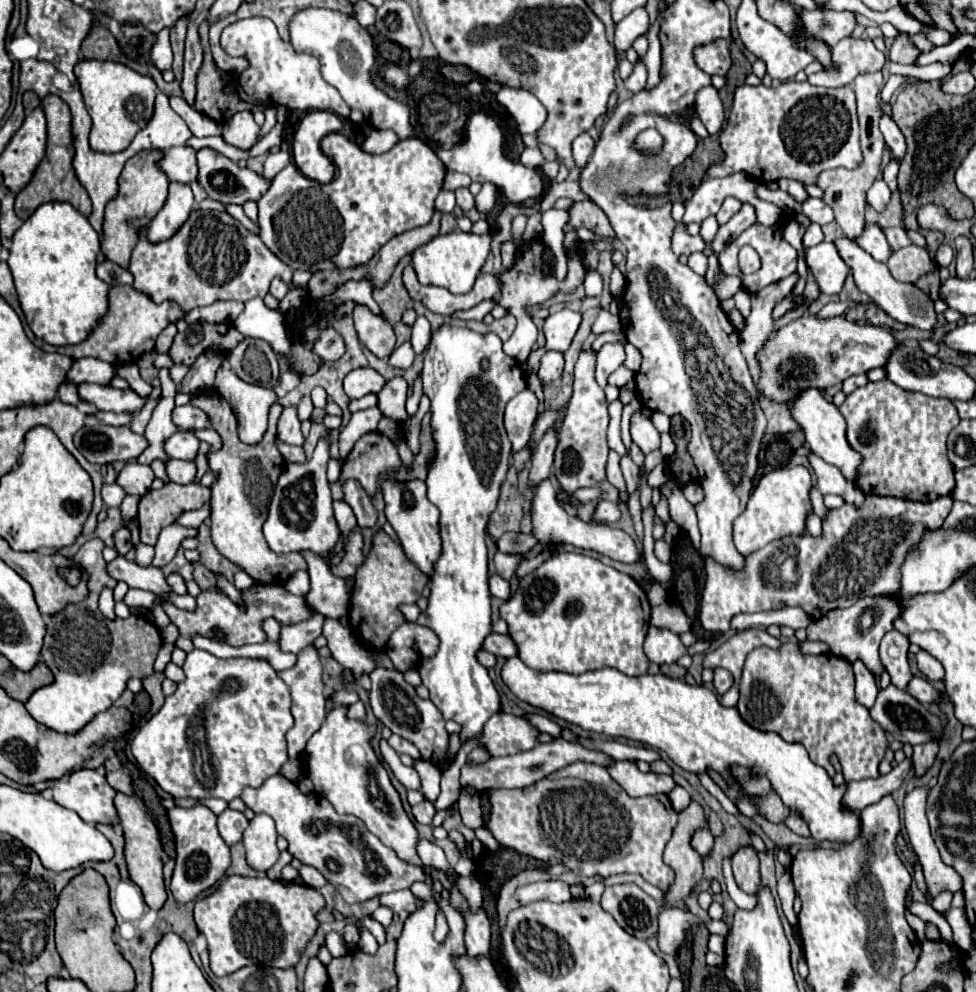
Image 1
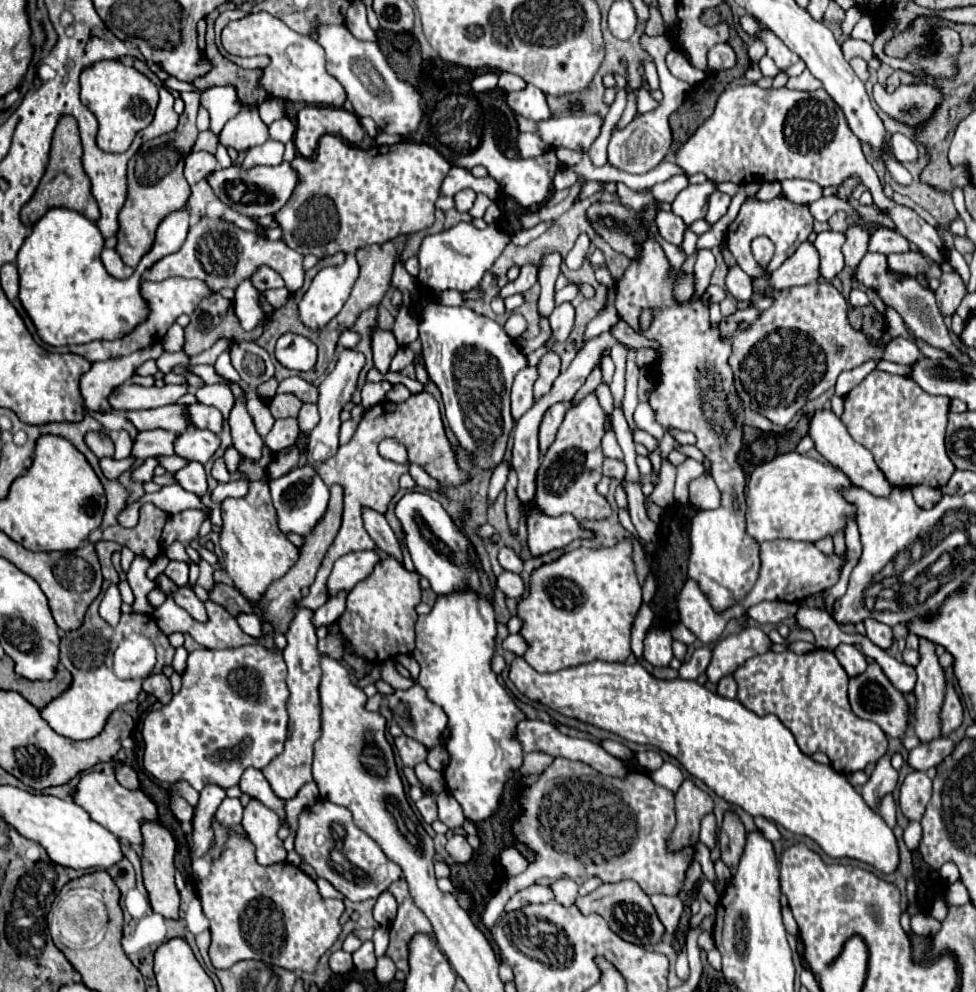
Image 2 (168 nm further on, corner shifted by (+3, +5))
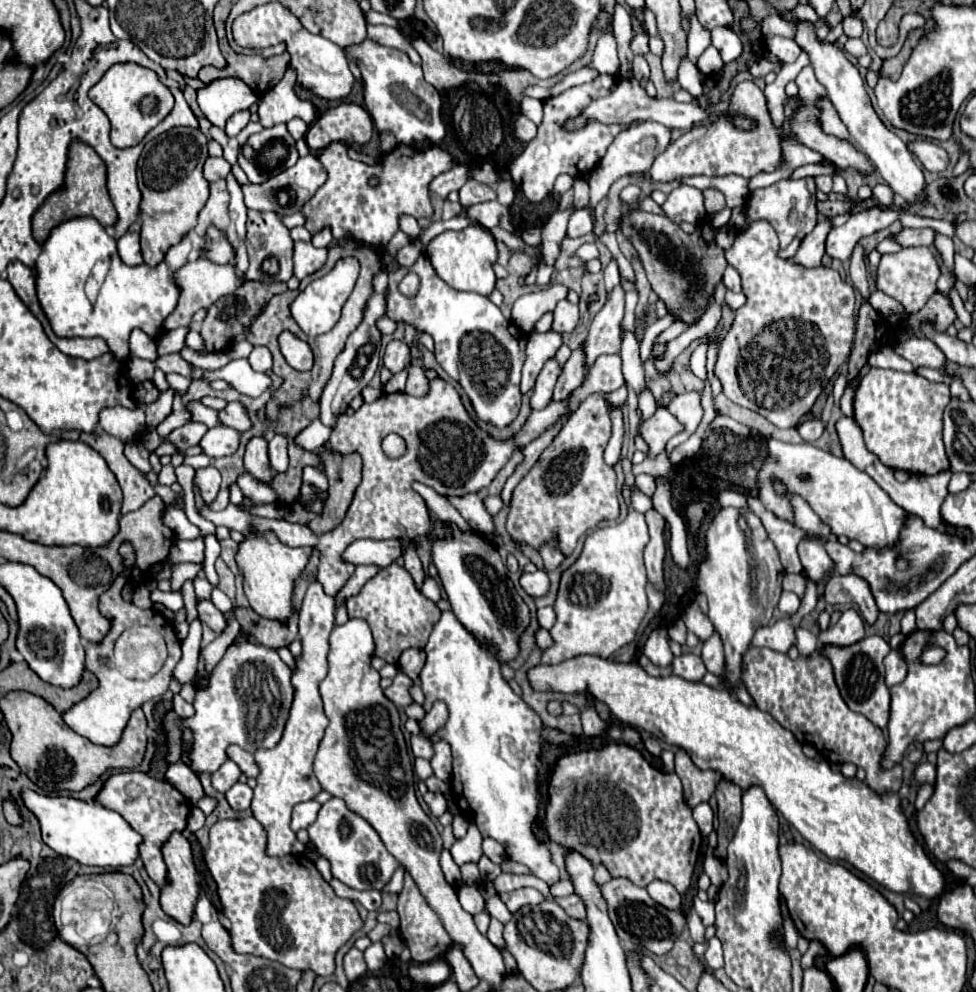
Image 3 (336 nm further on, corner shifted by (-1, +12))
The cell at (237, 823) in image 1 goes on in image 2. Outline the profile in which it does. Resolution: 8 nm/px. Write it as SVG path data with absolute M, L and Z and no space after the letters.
M229 797L223 799L223 803L219 805L219 809L215 813L217 821L225 827L233 827L233 825L241 823L241 815L243 815L241 801L239 799L229 799Z

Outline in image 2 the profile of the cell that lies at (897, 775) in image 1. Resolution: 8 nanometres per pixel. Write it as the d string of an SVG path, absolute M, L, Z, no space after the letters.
M939 737L929 743L921 743L913 751L909 751L909 765L917 771L927 771L929 767L937 767L949 753L955 749L955 741L951 737Z

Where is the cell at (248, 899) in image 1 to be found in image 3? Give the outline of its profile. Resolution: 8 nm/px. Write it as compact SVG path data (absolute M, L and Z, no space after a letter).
M255 818L219 820L209 832L205 864L217 882L221 912L231 922L231 946L237 954L255 954L277 960L295 970L313 970L319 976L331 976L335 970L335 952L363 926L351 900L339 898L321 878L315 864L303 854L271 858L265 854L265 830Z

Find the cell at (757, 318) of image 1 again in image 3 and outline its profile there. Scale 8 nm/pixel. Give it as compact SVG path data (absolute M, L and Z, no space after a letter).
M821 220L813 228L813 232L809 232L803 238L797 254L793 256L793 262L799 264L799 266L805 266L805 268L817 268L817 266L821 266L821 258L825 254L825 238L827 238L829 230L831 230L829 220Z

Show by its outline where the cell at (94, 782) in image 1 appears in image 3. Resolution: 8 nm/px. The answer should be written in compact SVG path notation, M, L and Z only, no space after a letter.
M119 772L119 774L109 776L95 800L99 804L103 804L105 808L119 812L125 818L125 822L143 836L143 842L139 844L141 860L145 864L145 870L147 870L149 878L153 882L157 882L157 886L163 886L165 876L167 876L167 868L165 868L165 862L163 862L161 846L173 830L181 832L185 828L187 816L189 816L189 810L191 810L189 800L179 790L175 790L171 784L149 778L143 772Z

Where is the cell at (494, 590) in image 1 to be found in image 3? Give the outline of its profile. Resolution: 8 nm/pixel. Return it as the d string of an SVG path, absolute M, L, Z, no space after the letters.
M537 570L533 574L523 572L519 578L519 584L529 596L543 596L549 590L549 578L547 578L545 570Z

